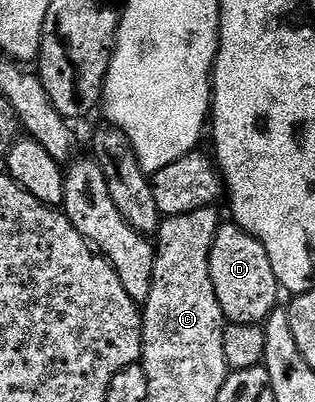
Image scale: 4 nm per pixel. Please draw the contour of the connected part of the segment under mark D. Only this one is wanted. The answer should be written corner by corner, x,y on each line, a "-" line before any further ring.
234,223
220,224
209,255
209,275
213,279
213,291
217,295
217,303
221,303
221,311
230,324
263,325
267,316
280,304
281,286
277,275
273,275
273,263
269,263
265,247
256,237
249,236
244,229

